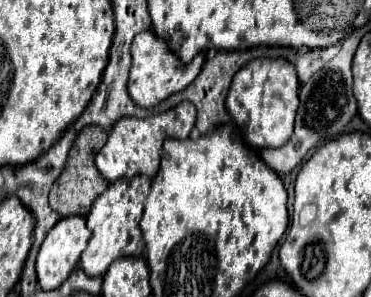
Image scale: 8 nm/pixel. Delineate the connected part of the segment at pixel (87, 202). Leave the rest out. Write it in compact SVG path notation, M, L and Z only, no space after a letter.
M86 126L78 138L74 140L72 148L70 148L70 154L68 154L68 160L66 160L66 166L62 170L62 174L58 176L56 184L52 186L50 190L50 206L64 218L64 216L86 216L94 204L94 200L108 188L106 180L100 176L98 168L96 168L96 154L98 150L106 144L106 130L102 130L100 126Z

